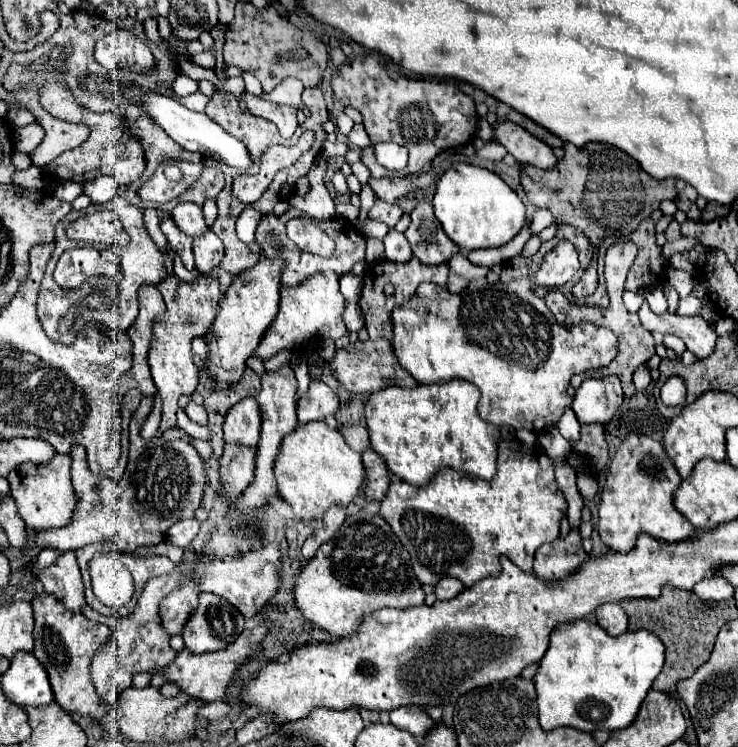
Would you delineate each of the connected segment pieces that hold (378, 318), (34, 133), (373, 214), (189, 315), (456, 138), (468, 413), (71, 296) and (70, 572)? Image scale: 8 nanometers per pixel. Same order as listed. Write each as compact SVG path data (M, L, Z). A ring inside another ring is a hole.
M416 257L402 265L402 263L390 263L390 261L380 261L380 263L374 263L366 269L364 273L364 287L362 287L362 297L358 301L362 313L364 313L364 325L368 329L368 335L370 339L380 339L380 337L390 337L388 331L390 331L390 313L400 307L404 301L412 299L414 297L414 291L420 283L428 281L428 283L434 283L434 285L440 285L440 287L446 287L446 281L448 281L448 265L442 263L442 265L424 265L420 263Z
M38 123L26 125L14 131L14 149L30 155L42 143L42 139L44 139L44 129Z
M376 199L374 207L370 209L370 219L382 221L382 223L386 223L388 227L394 227L400 217L402 217L402 209L400 209L396 203L386 203L386 201Z
M170 275L170 279L162 281L158 285L162 291L164 303L166 303L166 321L158 321L154 325L154 343L150 347L148 363L152 369L152 379L156 383L156 389L162 399L162 419L160 429L174 429L176 427L176 411L178 411L178 399L180 395L190 395L196 391L196 385L200 381L200 369L192 361L192 339L194 337L206 337L218 309L218 279L214 277L200 277L194 279L194 283L178 281L176 275Z
M362 53L352 63L344 63L332 73L334 97L352 105L362 113L370 147L362 149L362 163L370 169L374 179L380 177L410 177L420 171L442 151L468 145L476 135L476 107L454 83L398 77L392 79L382 63L380 53ZM382 141L398 141L408 147L410 159L402 171L384 169L374 155L374 145Z
M452 379L436 385L420 385L416 389L406 387L388 387L372 393L366 401L366 427L370 431L372 449L384 457L388 469L414 487L426 487L438 469L450 467L456 471L464 471L476 477L490 481L496 475L496 457L500 443L500 427L484 421L478 415L478 399L480 391L474 383Z
M54 277L42 279L42 287L40 287L40 295L38 295L38 317L40 317L40 323L46 331L46 335L52 341L62 343L64 337L58 335L58 319L62 317L62 311L66 311L66 307L70 307L70 303L78 303L78 299L82 299L80 293L58 287Z
M72 551L62 553L56 563L44 567L42 571L34 571L34 575L42 581L44 593L54 595L58 601L64 603L68 611L82 613L86 605L84 583L80 567L76 563L76 555Z

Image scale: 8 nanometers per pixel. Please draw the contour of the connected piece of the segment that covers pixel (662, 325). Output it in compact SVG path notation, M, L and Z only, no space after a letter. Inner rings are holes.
M644 303L638 311L642 325L648 331L660 331L662 335L672 333L680 339L684 339L686 347L700 359L712 355L714 351L714 343L716 343L716 333L714 329L700 317L680 317L676 313L666 313L666 315L656 315L650 311L650 307Z

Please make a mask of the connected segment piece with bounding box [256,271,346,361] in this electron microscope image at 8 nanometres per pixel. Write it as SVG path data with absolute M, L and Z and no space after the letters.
M326 271L322 275L312 275L306 279L306 283L300 283L298 289L282 287L282 299L280 299L280 311L272 323L272 327L262 337L262 343L256 351L256 357L260 361L270 359L272 355L280 353L282 349L290 351L302 351L310 345L310 339L340 339L346 335L346 327L342 321L342 313L346 307L346 299L340 293L338 275L334 271Z

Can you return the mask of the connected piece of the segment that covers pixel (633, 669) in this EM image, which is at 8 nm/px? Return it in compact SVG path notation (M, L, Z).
M574 621L568 625L560 625L552 637L550 647L546 655L540 661L538 673L534 677L536 681L536 693L538 693L538 715L540 725L544 731L552 731L556 727L574 727L580 731L614 731L628 727L636 715L638 709L648 695L648 689L652 687L654 679L662 671L664 665L664 643L650 631L626 631L618 637L610 637L598 623L592 621Z

